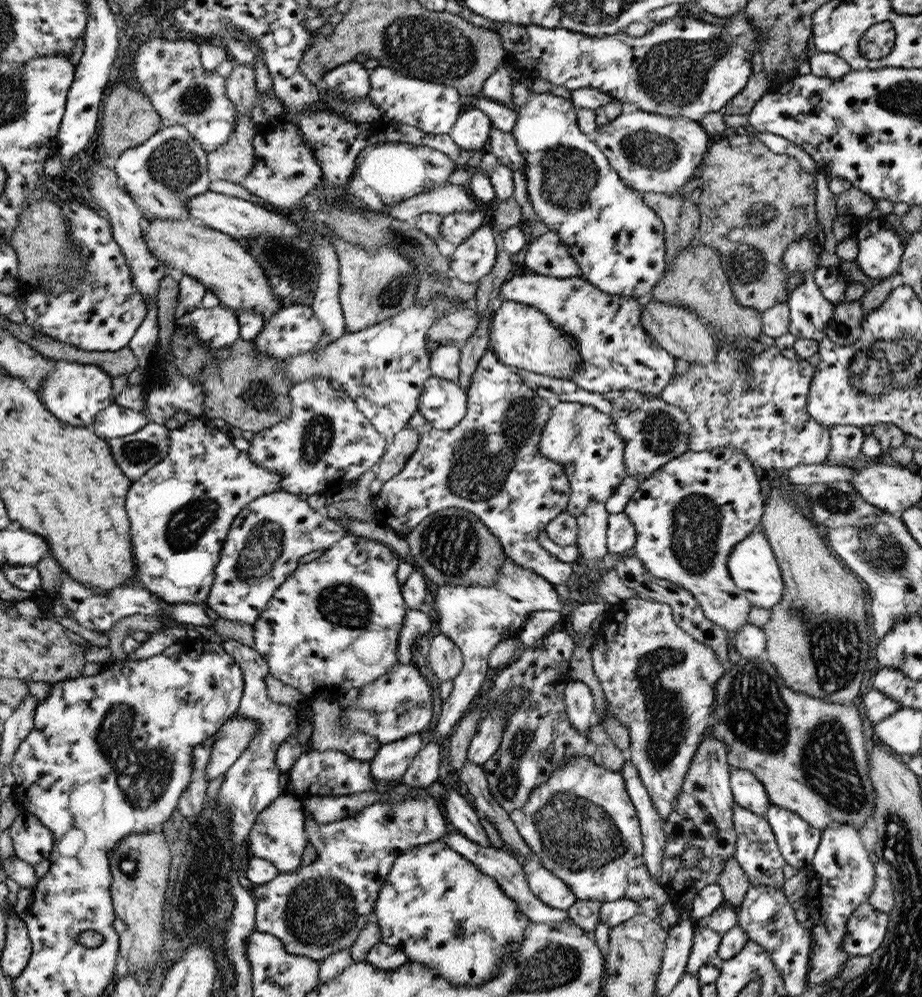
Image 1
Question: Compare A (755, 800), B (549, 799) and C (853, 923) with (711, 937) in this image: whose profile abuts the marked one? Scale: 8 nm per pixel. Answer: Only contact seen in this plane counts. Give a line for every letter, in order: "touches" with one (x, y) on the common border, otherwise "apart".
A: apart
B: apart
C: apart

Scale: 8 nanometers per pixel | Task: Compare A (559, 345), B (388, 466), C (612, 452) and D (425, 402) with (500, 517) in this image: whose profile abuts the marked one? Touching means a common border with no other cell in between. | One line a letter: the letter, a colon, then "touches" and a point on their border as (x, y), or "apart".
A: touches (499, 358)
B: touches (407, 461)
C: touches (552, 459)
D: touches (458, 423)

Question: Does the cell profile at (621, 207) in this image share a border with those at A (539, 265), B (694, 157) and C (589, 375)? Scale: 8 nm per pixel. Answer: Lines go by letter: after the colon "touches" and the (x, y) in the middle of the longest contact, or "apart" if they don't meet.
A: touches (568, 251)
B: touches (613, 168)
C: touches (602, 290)

